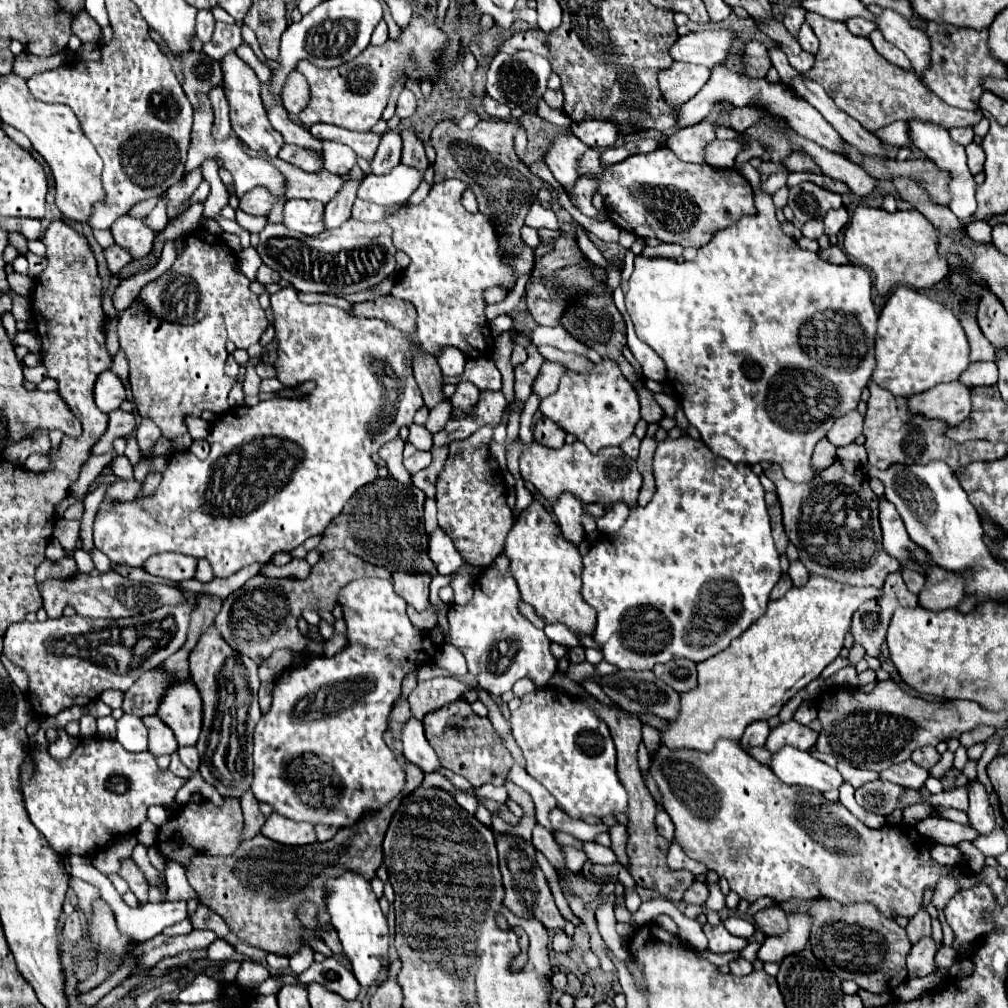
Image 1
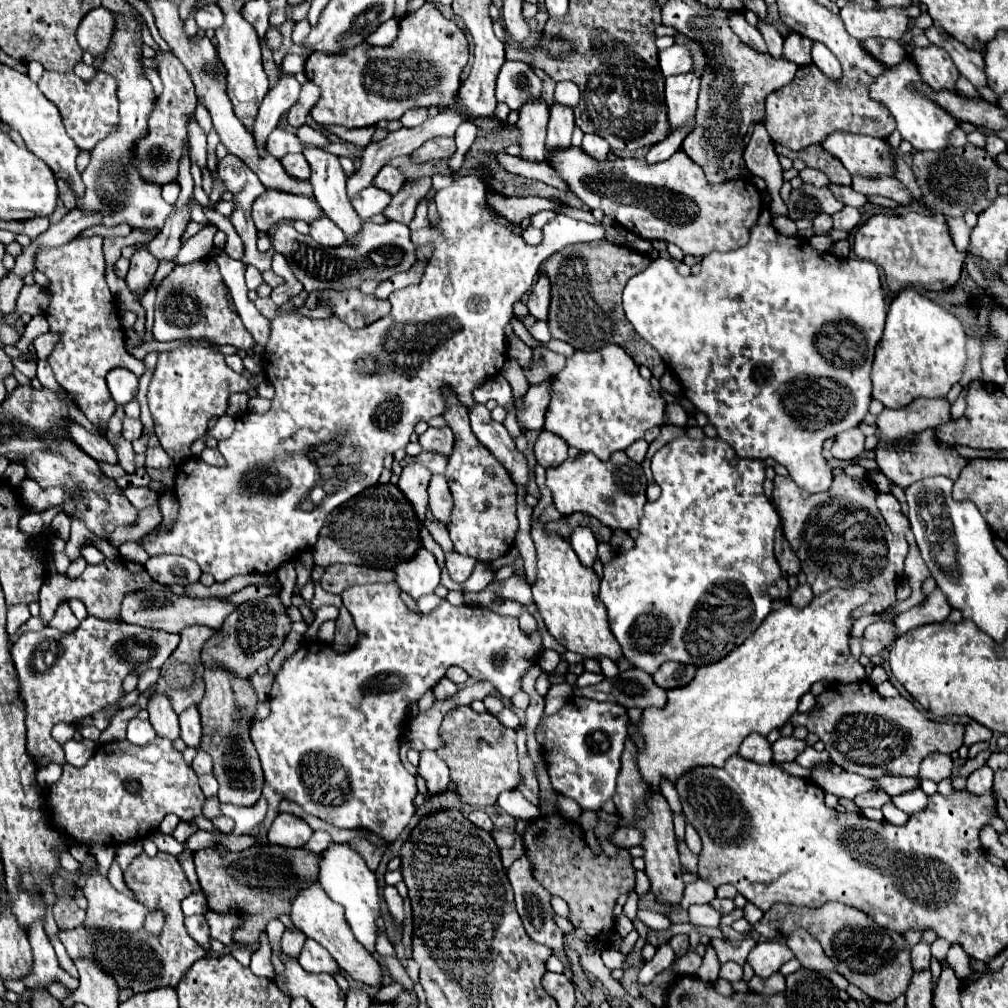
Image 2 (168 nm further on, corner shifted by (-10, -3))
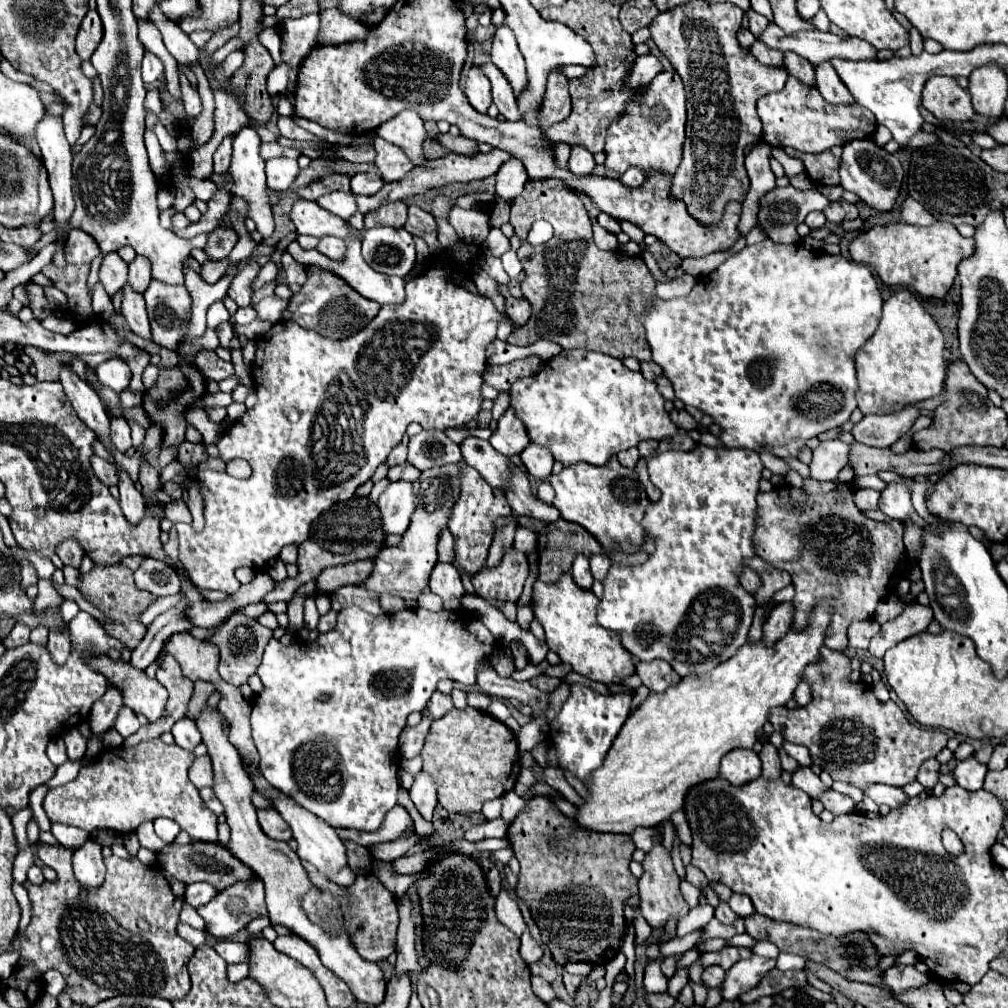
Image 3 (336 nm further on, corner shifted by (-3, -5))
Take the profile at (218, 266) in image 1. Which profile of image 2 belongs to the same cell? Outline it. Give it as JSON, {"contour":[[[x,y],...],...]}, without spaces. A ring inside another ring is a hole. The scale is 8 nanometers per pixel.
{"contour":[[[207,258],[183,266],[175,266],[173,272],[159,284],[157,288],[157,304],[155,304],[155,326],[153,334],[157,342],[173,342],[199,338],[199,332],[205,340],[213,340],[215,344],[229,344],[239,350],[249,350],[255,340],[245,330],[241,318],[229,310],[227,304],[227,288],[221,282],[221,274],[217,264]]]}

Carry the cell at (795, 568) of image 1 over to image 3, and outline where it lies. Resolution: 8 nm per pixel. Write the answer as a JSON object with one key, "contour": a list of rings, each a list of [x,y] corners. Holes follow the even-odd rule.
{"contour":[[[782,602],[782,604],[778,604],[778,606],[770,612],[770,616],[768,616],[766,624],[764,624],[764,642],[766,642],[766,644],[772,644],[772,642],[780,640],[780,638],[788,632],[788,628],[790,628],[790,624],[792,624],[792,616],[794,616],[794,606],[792,606],[792,602]]]}

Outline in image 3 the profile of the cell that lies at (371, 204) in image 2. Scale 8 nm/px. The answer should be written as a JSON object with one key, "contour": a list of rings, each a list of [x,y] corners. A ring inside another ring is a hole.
{"contour":[[[330,192],[322,198],[318,198],[320,206],[324,206],[326,210],[330,210],[332,214],[350,220],[350,216],[354,216],[358,212],[358,204],[356,204],[356,194],[352,192]]]}

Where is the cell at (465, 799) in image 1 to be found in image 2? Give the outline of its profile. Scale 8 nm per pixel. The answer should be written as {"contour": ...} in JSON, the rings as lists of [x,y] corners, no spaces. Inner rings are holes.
{"contour":[[[471,812],[469,820],[471,820],[471,824],[475,824],[475,826],[479,826],[479,828],[487,830],[487,832],[491,832],[491,830],[493,830],[493,822],[489,820],[489,816],[487,816],[485,812]]]}

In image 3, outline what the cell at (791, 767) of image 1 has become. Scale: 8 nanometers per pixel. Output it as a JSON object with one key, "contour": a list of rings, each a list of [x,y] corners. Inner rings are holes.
{"contour":[[[870,784],[870,786],[862,788],[862,792],[866,796],[870,796],[878,806],[888,804],[890,808],[896,808],[896,806],[900,806],[900,802],[906,800],[906,794],[900,788],[884,786],[884,784]]]}

